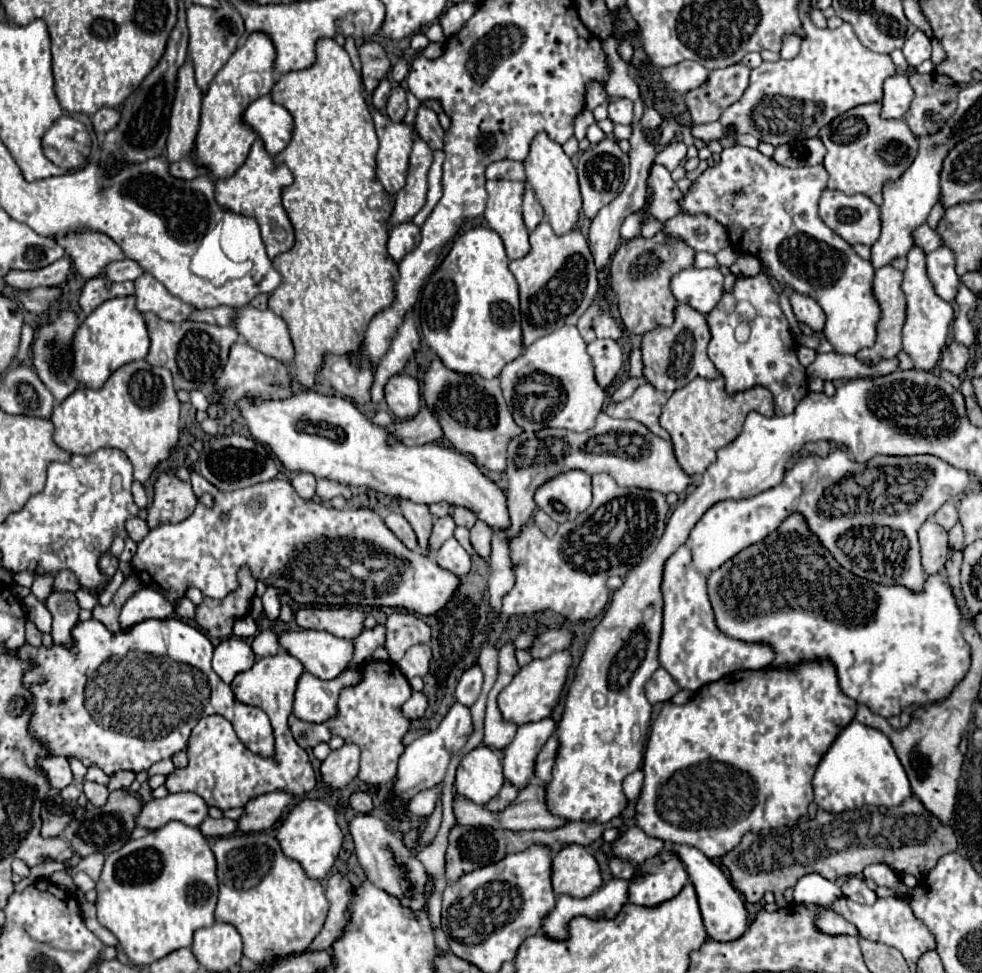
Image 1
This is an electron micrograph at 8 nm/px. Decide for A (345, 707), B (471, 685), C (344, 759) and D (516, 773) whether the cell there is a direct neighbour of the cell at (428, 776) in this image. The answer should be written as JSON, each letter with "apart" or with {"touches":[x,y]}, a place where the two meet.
{"A":{"touches":[398,762]},"B":{"touches":[462,704]},"C":"apart","D":"apart"}

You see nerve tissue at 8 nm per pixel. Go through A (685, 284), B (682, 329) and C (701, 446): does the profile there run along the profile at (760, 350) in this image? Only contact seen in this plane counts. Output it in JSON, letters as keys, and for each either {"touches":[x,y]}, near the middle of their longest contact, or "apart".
{"A":{"touches":[718,302]},"B":{"touches":[707,347]},"C":{"touches":[750,388]}}

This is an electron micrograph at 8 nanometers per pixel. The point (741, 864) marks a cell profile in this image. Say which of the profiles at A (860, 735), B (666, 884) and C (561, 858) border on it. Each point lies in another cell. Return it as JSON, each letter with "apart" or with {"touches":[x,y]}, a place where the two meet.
{"A":{"touches":[863,806]},"B":"apart","C":"apart"}

